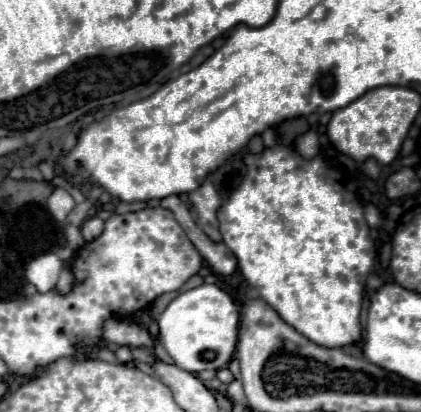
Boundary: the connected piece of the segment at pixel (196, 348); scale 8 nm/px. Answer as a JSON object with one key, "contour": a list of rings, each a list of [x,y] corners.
{"contour":[[[200,285],[196,289],[180,293],[162,311],[158,319],[158,337],[166,347],[174,363],[190,373],[200,373],[208,369],[224,369],[234,355],[238,341],[238,321],[240,311],[234,299],[216,285]]]}

